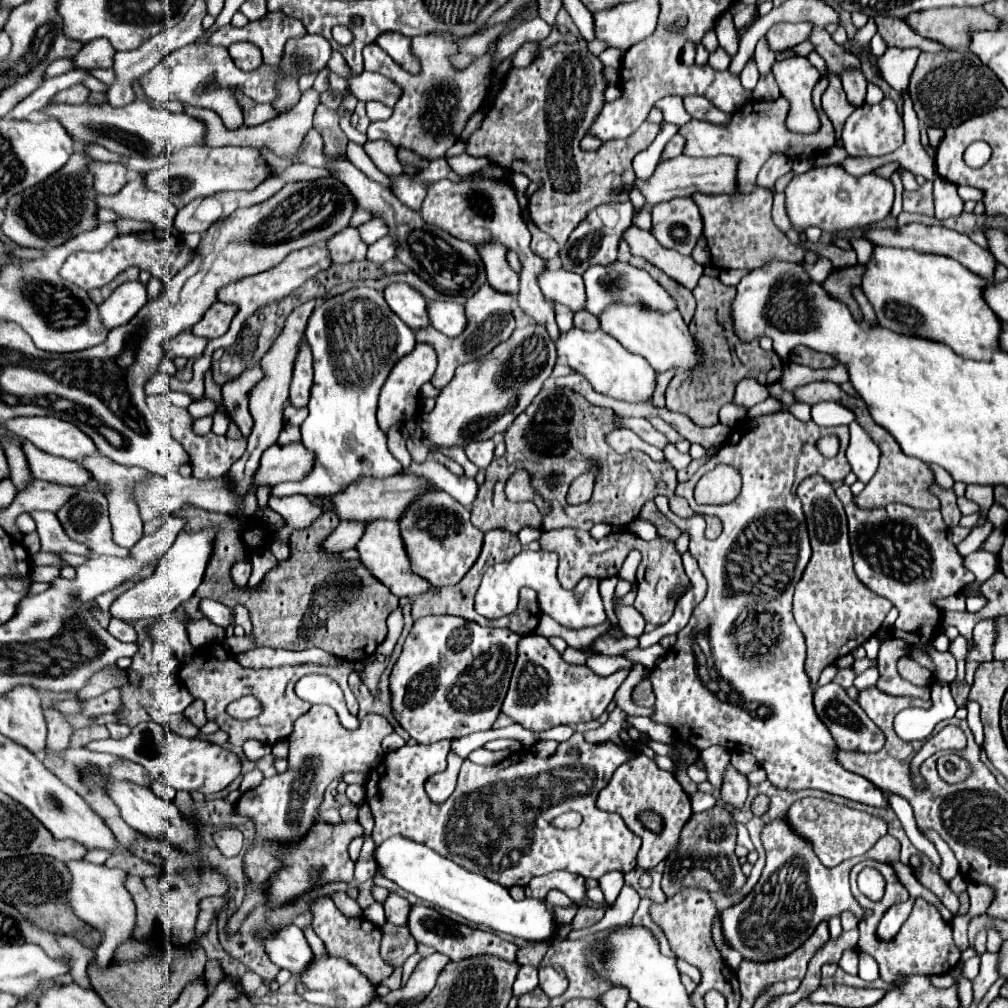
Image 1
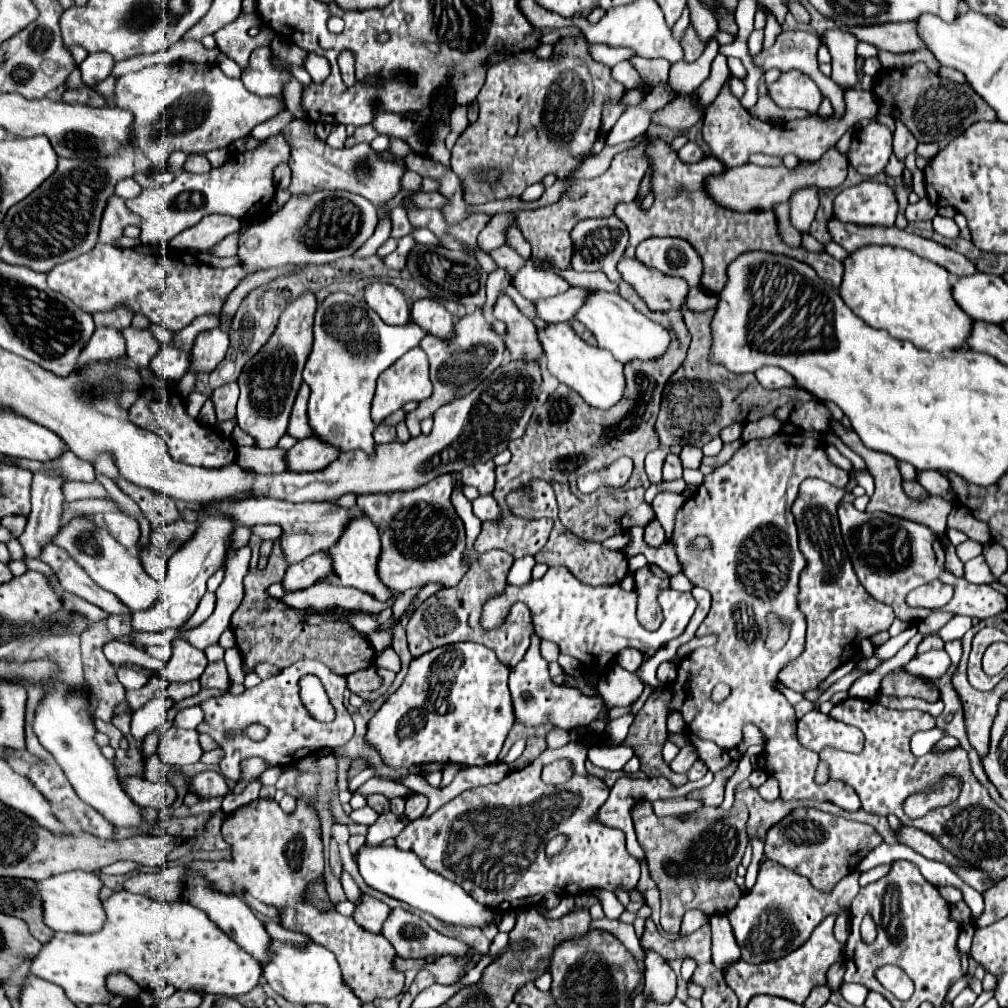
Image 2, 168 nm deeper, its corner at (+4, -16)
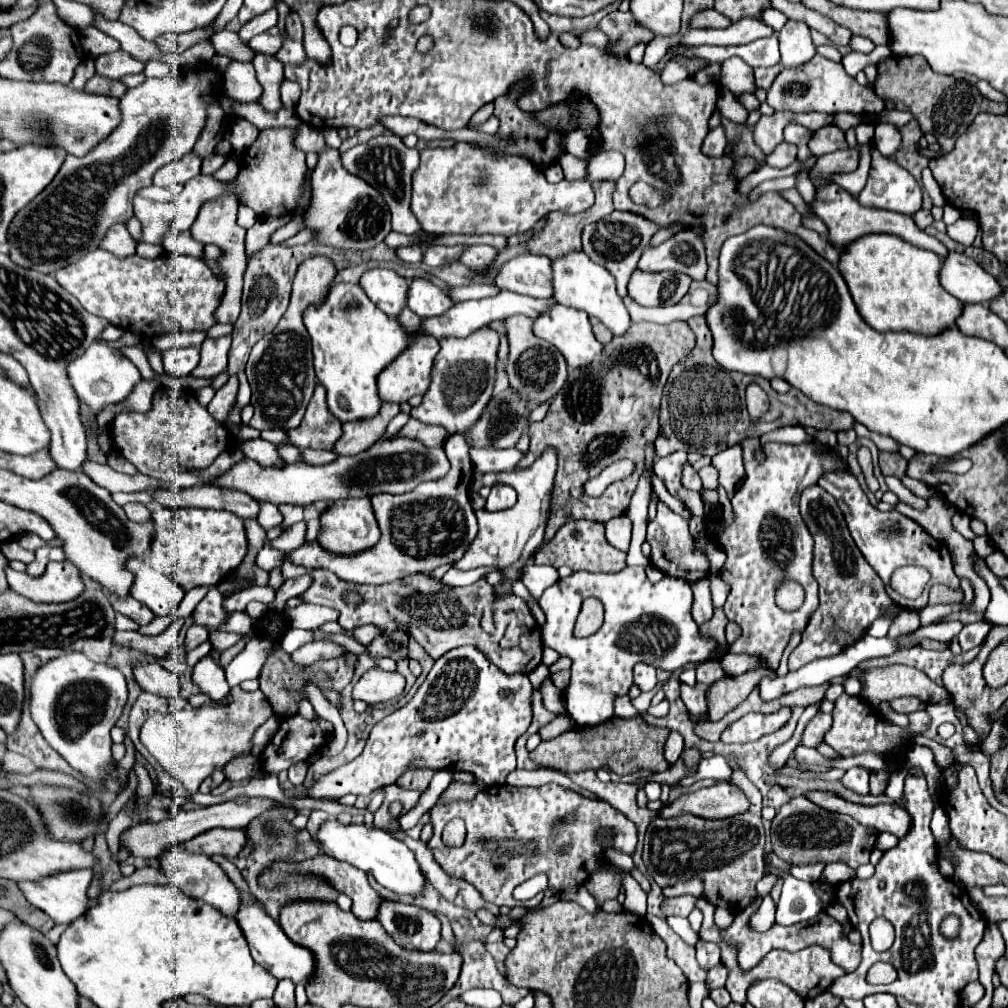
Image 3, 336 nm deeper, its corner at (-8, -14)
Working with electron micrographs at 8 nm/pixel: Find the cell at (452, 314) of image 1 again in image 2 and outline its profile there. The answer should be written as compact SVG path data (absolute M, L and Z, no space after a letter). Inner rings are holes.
M422 298L416 300L410 306L412 322L416 322L420 328L424 328L428 334L440 338L440 340L452 340L456 336L454 332L454 316L438 302Z

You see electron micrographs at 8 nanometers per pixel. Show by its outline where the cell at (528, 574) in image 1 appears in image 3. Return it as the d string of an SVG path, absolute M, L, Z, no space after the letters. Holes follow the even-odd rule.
M630 566L616 574L590 574L590 572L574 572L568 578L558 580L554 586L550 586L542 598L540 606L546 614L546 624L542 626L542 642L544 646L556 650L558 654L564 654L572 658L572 678L570 684L564 690L564 702L568 714L580 724L580 726L596 726L604 720L614 716L614 700L628 694L632 688L632 668L638 662L650 664L654 668L674 672L686 664L702 664L710 660L710 656L718 650L718 644L714 638L702 636L698 630L698 624L694 622L690 608L692 608L692 590L688 582L676 582L676 578L662 578L658 584L652 584L646 578L644 566ZM594 596L604 604L604 624L602 628L588 636L588 638L576 638L572 634L576 616L580 612L580 606L584 598Z

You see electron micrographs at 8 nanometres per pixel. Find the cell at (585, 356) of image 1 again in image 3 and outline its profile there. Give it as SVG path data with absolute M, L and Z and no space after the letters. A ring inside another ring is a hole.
M552 304L546 312L542 312L534 324L532 324L532 332L538 338L548 340L550 344L554 344L566 358L568 366L572 368L580 368L580 366L588 366L592 360L596 360L602 352L602 344L594 338L592 334L592 326L588 322L588 314L584 314L582 310L576 308L568 308L562 304Z

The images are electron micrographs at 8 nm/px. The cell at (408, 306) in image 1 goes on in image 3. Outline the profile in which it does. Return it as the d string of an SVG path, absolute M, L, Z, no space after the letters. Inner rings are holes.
M370 268L362 274L360 286L366 296L388 316L400 314L400 310L406 306L408 282L394 270Z

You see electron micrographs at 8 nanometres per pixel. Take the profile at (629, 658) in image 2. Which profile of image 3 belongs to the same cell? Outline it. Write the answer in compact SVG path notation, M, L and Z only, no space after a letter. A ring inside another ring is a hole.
M636 664L636 668L634 668L634 684L636 684L642 692L652 690L652 688L658 684L656 670L652 670L652 666Z

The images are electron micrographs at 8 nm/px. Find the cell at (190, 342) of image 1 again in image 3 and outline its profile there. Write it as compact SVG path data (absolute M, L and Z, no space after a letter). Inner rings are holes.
M170 348L162 352L166 372L172 376L188 376L200 362L198 348Z

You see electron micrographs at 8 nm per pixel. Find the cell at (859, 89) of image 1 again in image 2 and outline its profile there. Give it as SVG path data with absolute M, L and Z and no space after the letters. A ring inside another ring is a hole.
M834 28L824 34L824 42L828 44L828 50L832 54L832 76L830 78L842 90L854 90L860 82L856 68L854 68L858 38L848 30Z

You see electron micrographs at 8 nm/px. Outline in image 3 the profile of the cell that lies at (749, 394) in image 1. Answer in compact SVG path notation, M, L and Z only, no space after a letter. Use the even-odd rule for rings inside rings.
M740 446L726 448L724 452L718 452L712 458L712 466L718 470L718 482L726 490L726 494L732 498L738 484L744 480L744 466L742 466L742 450Z

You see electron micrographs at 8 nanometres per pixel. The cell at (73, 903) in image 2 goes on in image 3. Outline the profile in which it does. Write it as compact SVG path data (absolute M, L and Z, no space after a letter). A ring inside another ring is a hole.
M84 868L84 870L68 870L68 872L60 872L60 874L52 874L34 882L18 882L18 888L22 890L24 898L36 906L38 910L46 912L56 924L70 924L74 922L80 914L84 914L88 910L88 896L86 890L92 882L92 870Z

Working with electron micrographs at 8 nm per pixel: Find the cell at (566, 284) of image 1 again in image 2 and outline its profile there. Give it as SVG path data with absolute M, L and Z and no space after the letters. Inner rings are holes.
M528 260L526 266L516 274L514 288L528 300L540 300L540 298L552 298L570 288L570 284L550 272L538 272L532 268L532 262Z

